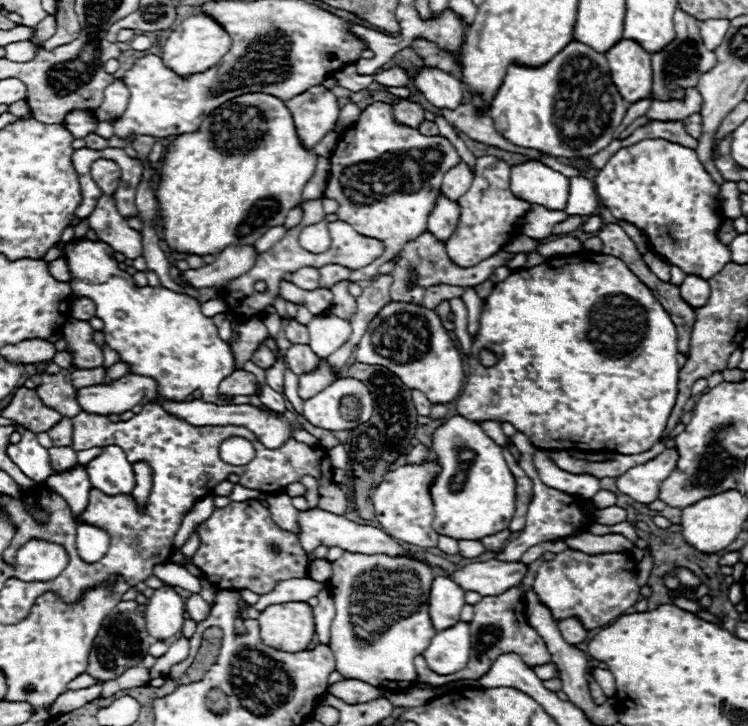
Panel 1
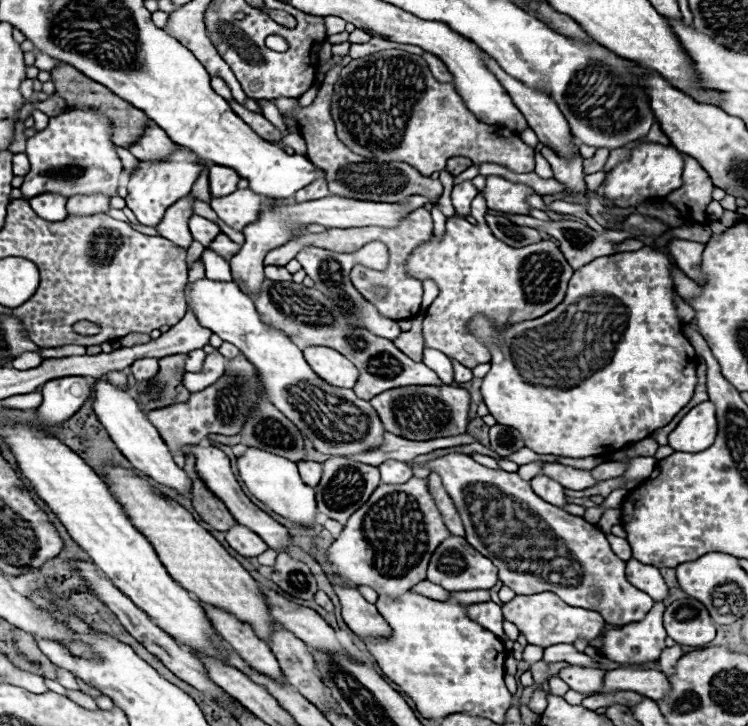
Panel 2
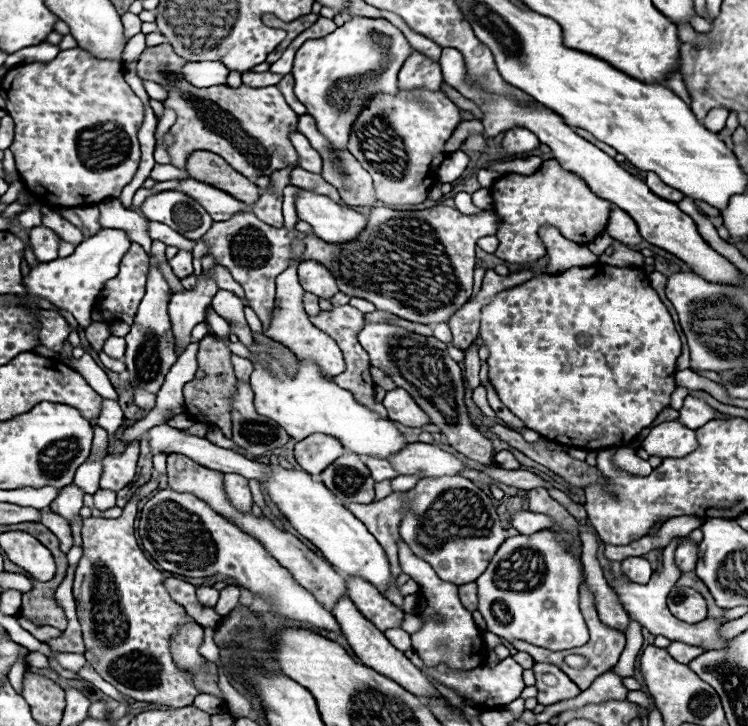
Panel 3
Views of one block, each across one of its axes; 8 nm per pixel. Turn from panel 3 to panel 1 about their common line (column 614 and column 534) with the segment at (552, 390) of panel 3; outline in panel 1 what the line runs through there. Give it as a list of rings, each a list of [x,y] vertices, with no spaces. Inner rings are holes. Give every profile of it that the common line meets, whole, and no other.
[[[574,254],[574,256],[562,256],[562,258],[548,258],[544,264],[512,272],[506,280],[494,284],[492,294],[484,300],[484,310],[480,316],[480,332],[472,342],[472,356],[468,358],[468,382],[456,400],[456,410],[466,420],[478,422],[478,420],[496,420],[496,422],[510,422],[514,428],[530,438],[530,442],[536,448],[548,448],[548,450],[584,450],[584,452],[618,452],[618,454],[640,454],[642,450],[650,450],[650,446],[662,436],[666,420],[670,416],[670,410],[674,408],[676,396],[678,396],[678,372],[680,366],[676,366],[676,348],[678,334],[676,326],[658,302],[654,298],[652,290],[634,274],[630,268],[614,256],[606,254]],[[490,350],[498,356],[498,364],[492,368],[486,368],[480,364],[480,352]]]

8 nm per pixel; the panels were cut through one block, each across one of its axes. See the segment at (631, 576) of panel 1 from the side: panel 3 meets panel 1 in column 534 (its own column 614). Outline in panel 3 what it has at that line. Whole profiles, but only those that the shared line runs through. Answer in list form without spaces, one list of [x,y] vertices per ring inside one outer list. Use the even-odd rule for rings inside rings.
[[[674,538],[670,542],[668,548],[664,548],[664,568],[662,570],[656,570],[652,574],[652,580],[648,584],[636,584],[636,582],[630,582],[628,578],[618,578],[614,580],[610,586],[612,590],[618,594],[620,598],[620,604],[624,606],[624,610],[628,612],[628,616],[636,622],[640,622],[644,628],[648,628],[650,634],[654,636],[666,636],[670,638],[672,642],[684,642],[684,644],[690,644],[690,646],[704,646],[708,650],[718,650],[718,648],[724,648],[728,644],[728,640],[718,640],[716,632],[718,628],[722,626],[718,620],[710,620],[706,618],[704,622],[698,622],[698,624],[686,624],[686,622],[680,622],[678,618],[674,618],[666,606],[666,596],[668,596],[668,588],[672,588],[678,578],[680,578],[680,572],[676,570],[674,566],[674,550],[676,550],[676,540]]]

